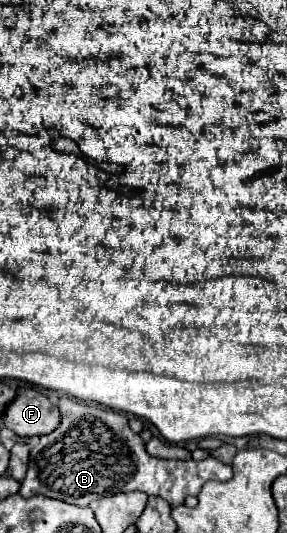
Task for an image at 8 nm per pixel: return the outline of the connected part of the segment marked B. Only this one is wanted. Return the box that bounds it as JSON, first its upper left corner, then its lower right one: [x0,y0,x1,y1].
[20,395,232,507]

